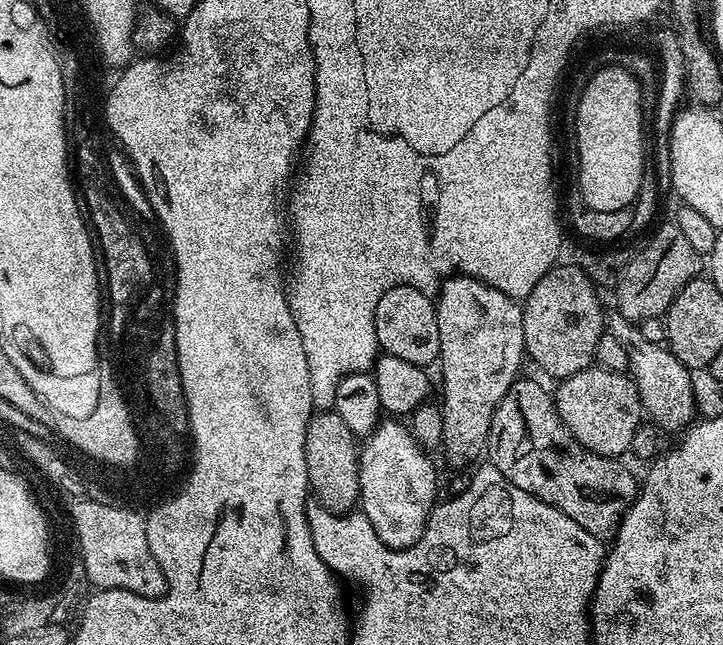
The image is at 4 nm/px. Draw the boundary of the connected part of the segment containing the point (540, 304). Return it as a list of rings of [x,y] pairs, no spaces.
[[[575,266],[560,267],[551,268],[522,302],[522,334],[527,359],[533,360],[556,382],[593,367],[596,347],[606,332],[606,314],[600,310],[597,289],[588,275]]]

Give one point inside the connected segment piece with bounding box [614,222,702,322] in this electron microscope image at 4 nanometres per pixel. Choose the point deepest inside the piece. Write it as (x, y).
(652, 279)

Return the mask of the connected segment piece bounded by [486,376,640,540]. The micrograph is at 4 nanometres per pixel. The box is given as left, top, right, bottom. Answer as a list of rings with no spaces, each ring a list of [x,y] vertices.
[[[526,376],[518,378],[512,384],[496,407],[494,418],[491,419],[486,456],[487,459],[490,458],[491,467],[496,468],[512,485],[562,510],[587,533],[594,534],[601,540],[615,535],[628,505],[636,500],[639,492],[637,476],[635,478],[621,459],[598,455],[573,439],[557,412],[555,397],[540,383],[528,380]]]

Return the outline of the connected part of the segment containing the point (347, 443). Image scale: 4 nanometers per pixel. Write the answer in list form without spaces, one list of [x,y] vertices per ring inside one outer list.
[[[320,410],[310,418],[306,426],[306,470],[308,487],[315,503],[337,514],[347,513],[357,507],[360,498],[360,451],[357,437],[342,422],[335,410]]]

